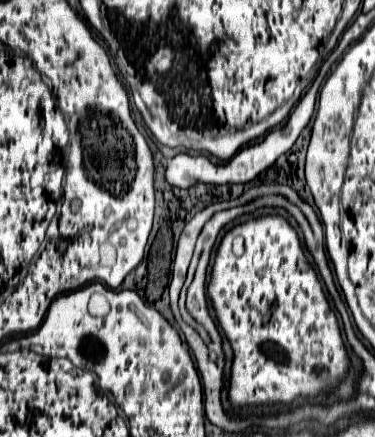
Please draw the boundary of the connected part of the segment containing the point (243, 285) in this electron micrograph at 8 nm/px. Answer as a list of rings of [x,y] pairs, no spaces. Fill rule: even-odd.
[[[261,216],[261,218],[255,218],[255,220],[249,220],[249,222],[245,222],[245,224],[241,224],[241,226],[235,226],[231,232],[227,232],[225,234],[225,238],[223,238],[223,242],[221,242],[221,246],[219,246],[219,252],[217,252],[217,258],[215,258],[215,266],[213,266],[213,276],[211,276],[211,282],[209,282],[209,288],[205,288],[205,282],[207,282],[207,270],[209,270],[209,258],[211,258],[211,252],[203,252],[203,248],[205,248],[205,240],[199,236],[197,238],[197,246],[195,246],[195,254],[193,254],[193,260],[191,260],[191,266],[189,266],[189,274],[187,274],[185,279],[185,284],[181,289],[179,302],[183,300],[183,308],[187,310],[189,308],[189,312],[193,314],[193,318],[197,320],[197,322],[201,322],[203,326],[205,326],[205,330],[209,332],[211,343],[208,346],[211,346],[211,350],[215,350],[215,344],[213,342],[217,342],[217,340],[221,340],[221,350],[222,350],[222,335],[218,332],[217,322],[219,322],[219,326],[223,328],[223,334],[229,338],[229,342],[231,342],[231,348],[233,348],[233,352],[235,352],[235,360],[233,360],[233,368],[231,368],[231,388],[229,388],[229,400],[231,400],[231,404],[233,406],[247,406],[247,404],[273,404],[273,402],[293,402],[293,400],[297,400],[299,396],[303,396],[303,398],[311,398],[311,396],[317,396],[317,392],[325,392],[325,390],[331,390],[333,386],[337,386],[337,382],[341,380],[341,376],[345,374],[345,370],[347,370],[347,350],[345,350],[345,344],[343,344],[343,340],[341,340],[341,334],[339,334],[339,324],[337,324],[336,311],[331,310],[331,306],[329,306],[329,302],[327,302],[327,298],[325,298],[325,294],[323,294],[323,286],[322,282],[319,278],[318,272],[313,270],[313,266],[307,262],[306,254],[303,252],[303,246],[301,246],[301,242],[299,242],[299,238],[297,238],[297,234],[295,234],[295,230],[289,226],[289,222],[287,220],[283,220],[281,216]],[[207,292],[209,292],[209,296],[211,296],[211,300],[213,300],[213,308],[215,308],[215,316],[217,316],[217,322],[215,322],[215,318],[211,316],[211,310],[209,310],[209,304],[207,304]]]

